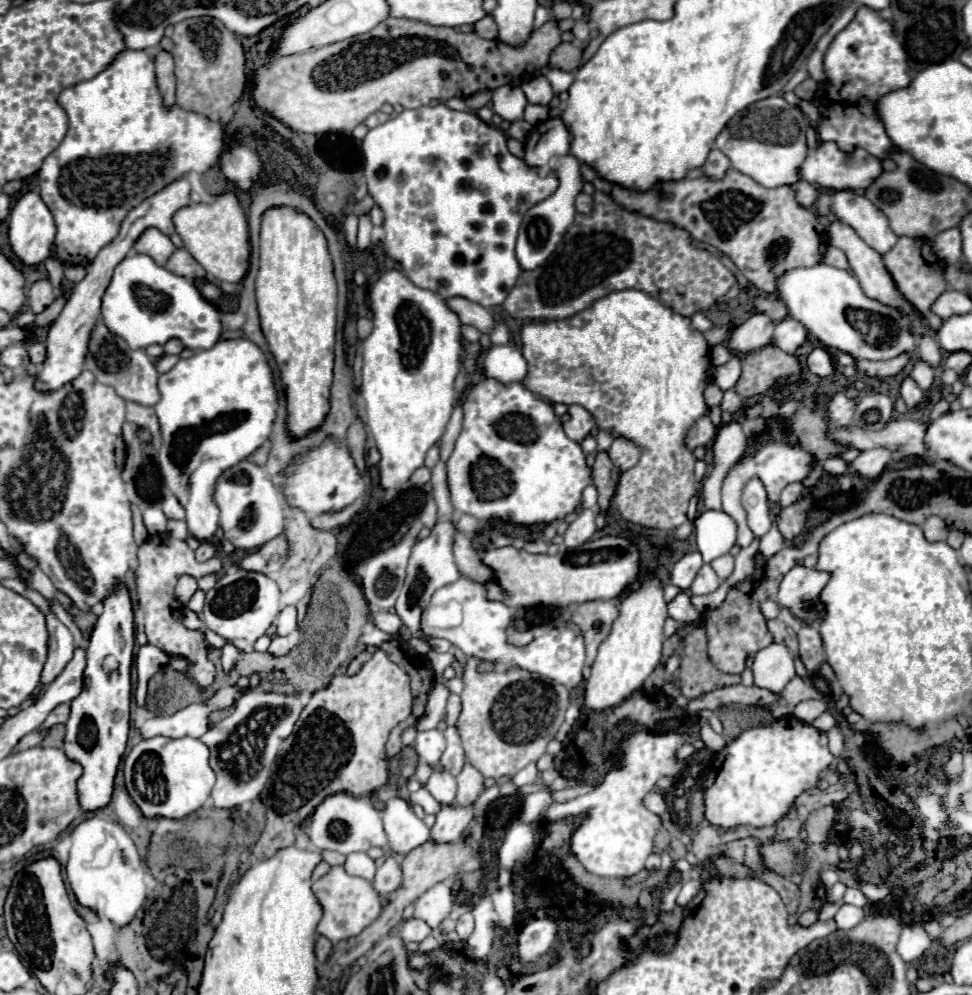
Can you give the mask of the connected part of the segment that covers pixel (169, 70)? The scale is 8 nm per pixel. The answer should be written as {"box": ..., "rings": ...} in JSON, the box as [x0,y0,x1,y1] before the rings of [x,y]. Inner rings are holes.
{"box":[156,49,176,105],"rings":[[[160,49],[156,59],[156,77],[158,77],[158,87],[160,93],[164,97],[166,105],[174,105],[174,91],[176,91],[176,81],[174,81],[174,61],[172,61],[172,53]]]}

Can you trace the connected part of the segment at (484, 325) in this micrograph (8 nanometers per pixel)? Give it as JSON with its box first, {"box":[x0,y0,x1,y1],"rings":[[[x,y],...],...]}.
{"box":[446,297,494,333],"rings":[[[450,297],[446,299],[446,305],[458,315],[464,325],[474,325],[482,333],[490,333],[490,329],[494,327],[492,313],[488,313],[488,309],[482,305],[476,305],[464,297]]]}

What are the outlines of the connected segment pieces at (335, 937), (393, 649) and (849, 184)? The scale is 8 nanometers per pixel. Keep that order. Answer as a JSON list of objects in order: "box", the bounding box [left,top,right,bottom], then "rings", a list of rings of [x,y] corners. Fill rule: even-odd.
[{"box":[312,867,382,941],"rings":[[[332,867],[330,873],[320,877],[312,885],[312,893],[316,895],[324,913],[318,923],[318,933],[328,937],[330,941],[342,941],[352,935],[358,935],[364,927],[368,927],[380,915],[380,909],[382,909],[382,899],[374,891],[372,883],[360,877],[350,877],[344,871],[344,867]]]},{"box":[366,641,434,705],"rings":[[[386,641],[380,647],[368,647],[366,651],[382,649],[390,661],[394,661],[398,667],[402,667],[410,677],[410,687],[412,687],[416,705],[420,705],[420,703],[424,705],[426,695],[434,685],[434,671],[424,657],[418,657],[412,651],[406,651],[406,645],[398,645],[398,643],[400,641]]]},{"box":[800,141,882,191],"rings":[[[824,141],[812,149],[800,167],[802,179],[808,183],[820,183],[826,189],[844,191],[844,189],[868,189],[882,175],[882,159],[870,155],[866,149],[854,147],[852,151],[842,151],[834,141]]]}]

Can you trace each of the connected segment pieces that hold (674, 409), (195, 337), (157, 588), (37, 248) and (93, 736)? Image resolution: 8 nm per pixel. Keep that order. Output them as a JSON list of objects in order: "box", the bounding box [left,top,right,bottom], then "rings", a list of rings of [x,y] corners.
[{"box":[522,289,710,475],"rings":[[[624,289],[624,291],[612,291],[608,293],[606,297],[594,301],[588,309],[580,311],[578,315],[570,317],[570,319],[558,319],[558,321],[532,321],[532,323],[526,323],[522,327],[522,353],[528,361],[528,375],[526,379],[522,381],[532,393],[540,395],[540,397],[546,397],[548,401],[554,401],[554,403],[566,403],[566,405],[582,405],[586,407],[594,417],[596,417],[596,423],[600,429],[612,429],[614,437],[628,437],[632,439],[636,445],[642,447],[642,451],[650,453],[650,451],[670,451],[674,453],[674,457],[678,457],[680,465],[682,465],[682,471],[686,475],[692,475],[694,471],[694,455],[692,451],[684,449],[684,429],[688,429],[688,425],[692,425],[692,421],[696,421],[696,417],[702,417],[708,413],[708,407],[704,403],[704,387],[708,385],[710,381],[710,357],[708,357],[708,343],[704,339],[704,335],[700,331],[694,331],[692,325],[690,325],[690,319],[688,317],[680,317],[678,313],[674,313],[672,309],[668,309],[666,305],[662,305],[658,299],[642,293],[642,291],[636,291],[636,289]]]},{"box":[102,251,224,349],"rings":[[[134,251],[114,269],[112,281],[102,297],[102,319],[110,333],[122,337],[132,349],[146,349],[154,343],[164,345],[172,337],[180,339],[188,349],[210,349],[224,331],[218,309],[188,279],[166,271],[148,255]]]},{"box":[136,533,220,689],"rings":[[[168,533],[148,537],[138,549],[138,569],[136,569],[136,585],[138,585],[138,607],[144,611],[146,637],[150,645],[156,645],[160,651],[168,655],[182,655],[188,661],[186,677],[190,677],[200,689],[206,689],[214,681],[214,665],[208,661],[208,645],[206,635],[202,631],[188,631],[182,625],[182,603],[174,597],[174,587],[178,577],[192,575],[200,579],[208,573],[220,573],[220,559],[210,559],[206,563],[198,563],[194,559],[194,551],[186,545],[184,539],[174,539]]]},{"box":[10,191,54,265],"rings":[[[36,191],[24,193],[10,211],[10,245],[26,265],[50,257],[54,243],[54,217]]]},{"box":[64,581,134,811],"rings":[[[118,581],[114,591],[104,599],[104,609],[98,615],[94,629],[86,647],[86,669],[84,669],[84,687],[78,697],[70,703],[70,719],[66,723],[66,741],[64,751],[70,759],[78,761],[84,767],[84,775],[78,779],[80,805],[84,811],[94,811],[110,803],[114,789],[114,775],[118,771],[120,759],[126,749],[130,731],[130,702],[132,698],[131,670],[134,662],[134,621],[132,601],[124,581]]]}]

